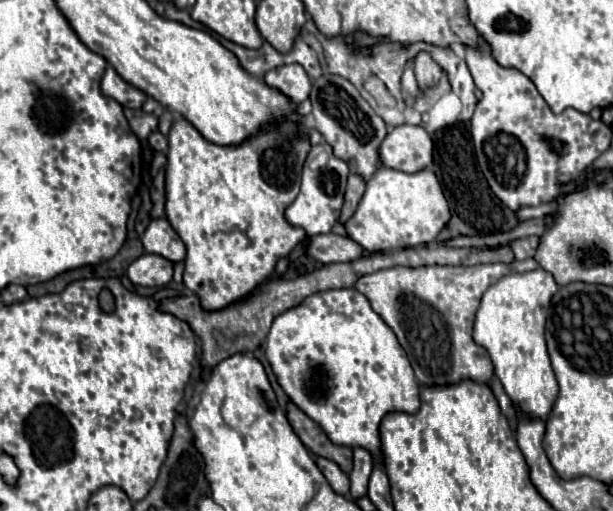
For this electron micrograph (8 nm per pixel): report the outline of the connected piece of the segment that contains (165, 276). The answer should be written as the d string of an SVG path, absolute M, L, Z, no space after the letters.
M144 253L130 263L126 275L134 285L142 287L166 285L172 279L172 263L160 255Z

